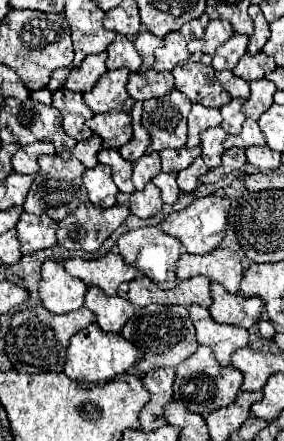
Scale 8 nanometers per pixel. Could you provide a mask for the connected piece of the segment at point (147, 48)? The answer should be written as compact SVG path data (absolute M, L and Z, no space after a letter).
M141 32L141 34L137 34L135 48L137 48L139 56L143 58L143 64L141 64L139 72L145 72L145 70L151 68L153 58L155 58L155 56L153 56L153 54L155 54L155 48L159 48L161 44L163 44L163 38L159 38L159 36L151 34L151 32Z

